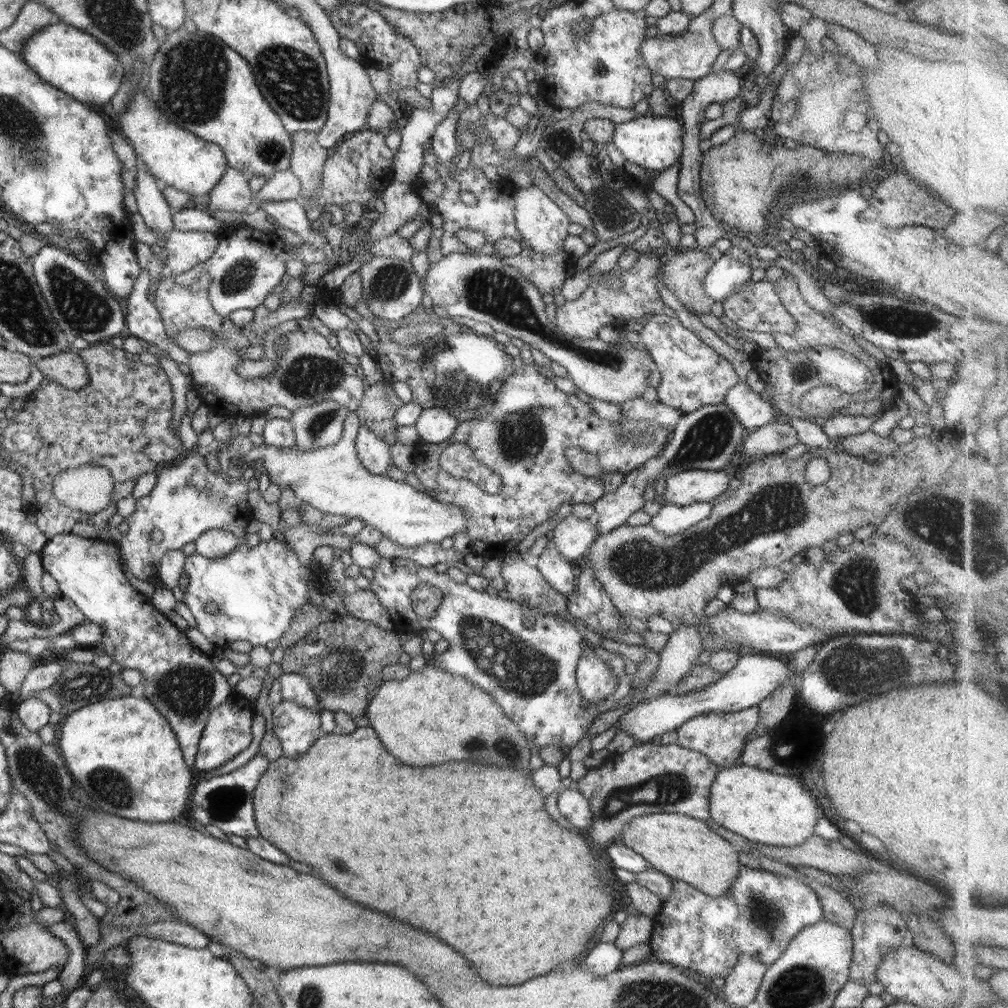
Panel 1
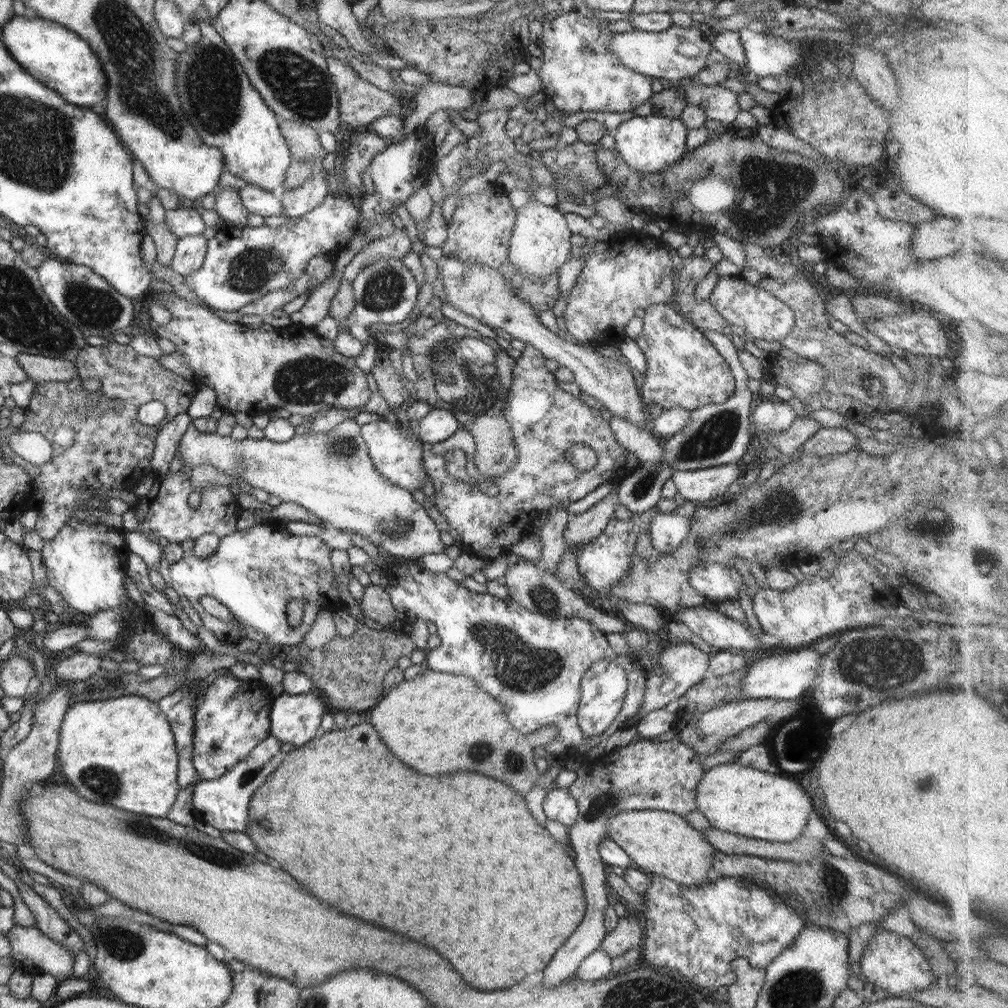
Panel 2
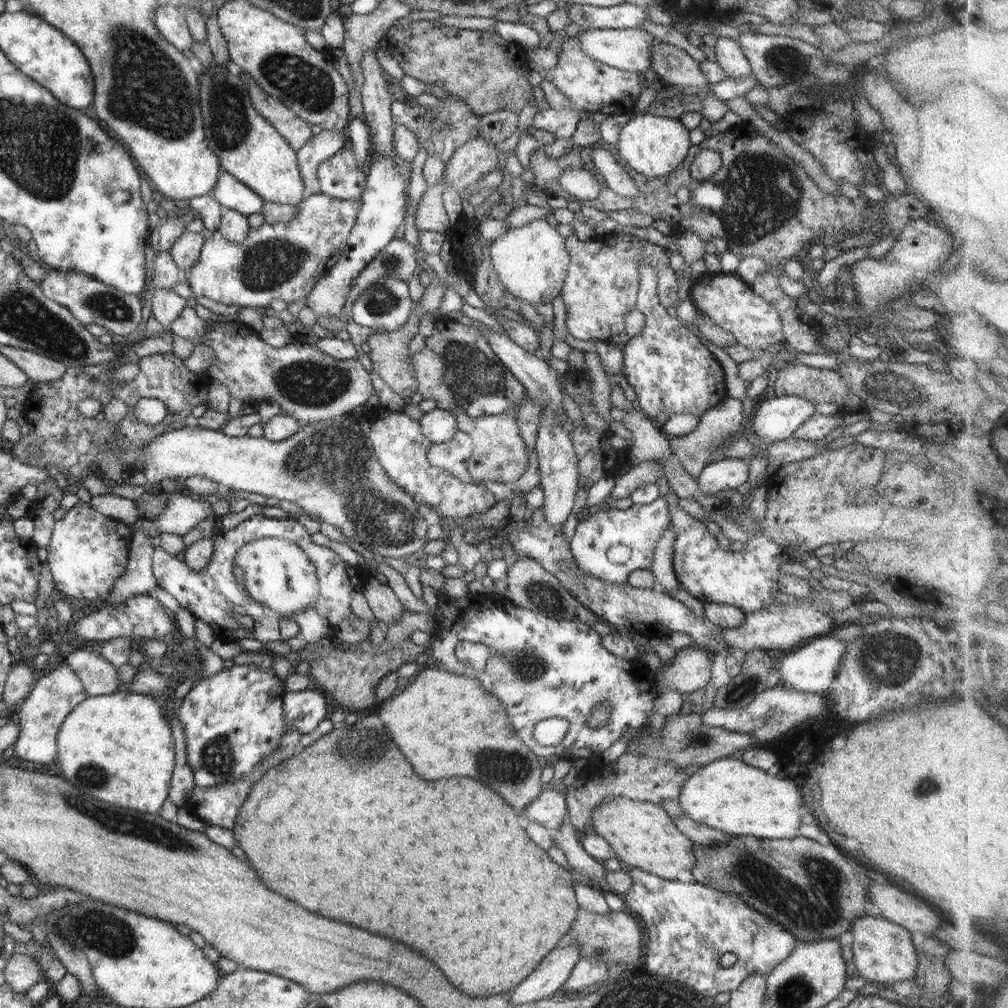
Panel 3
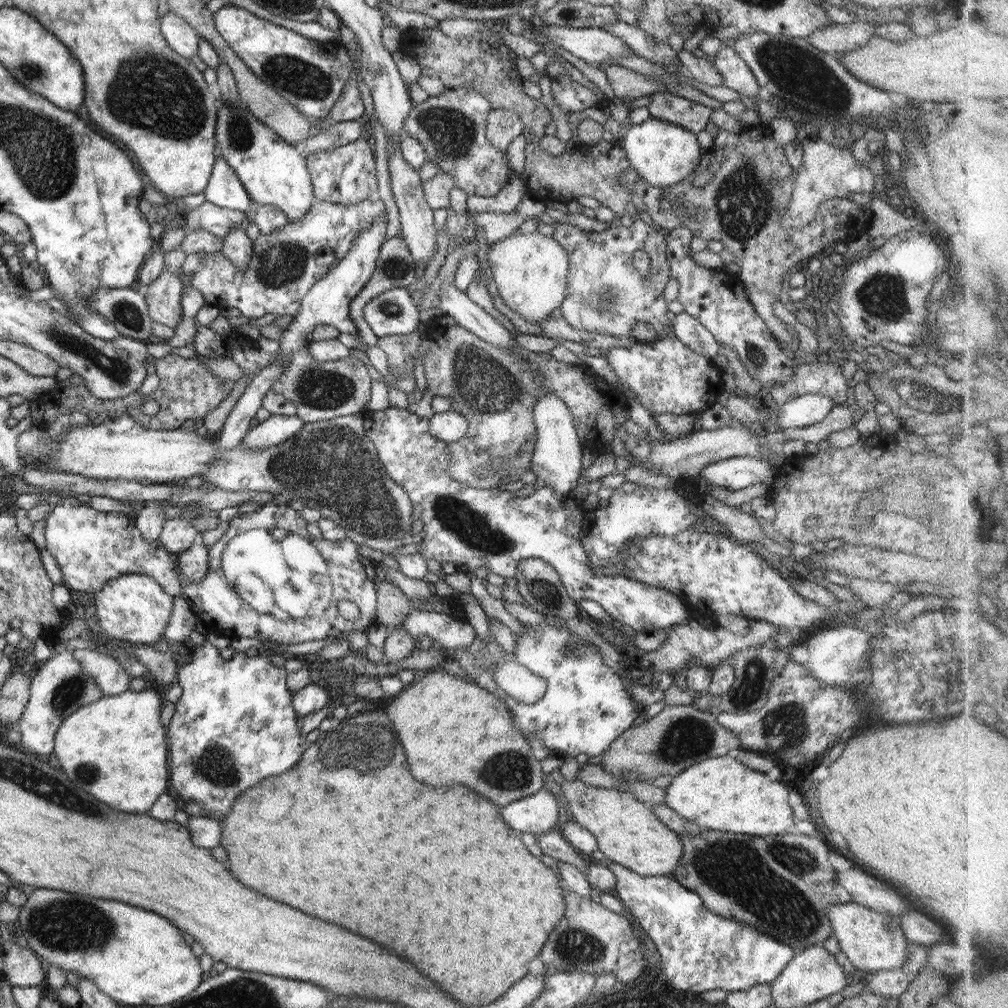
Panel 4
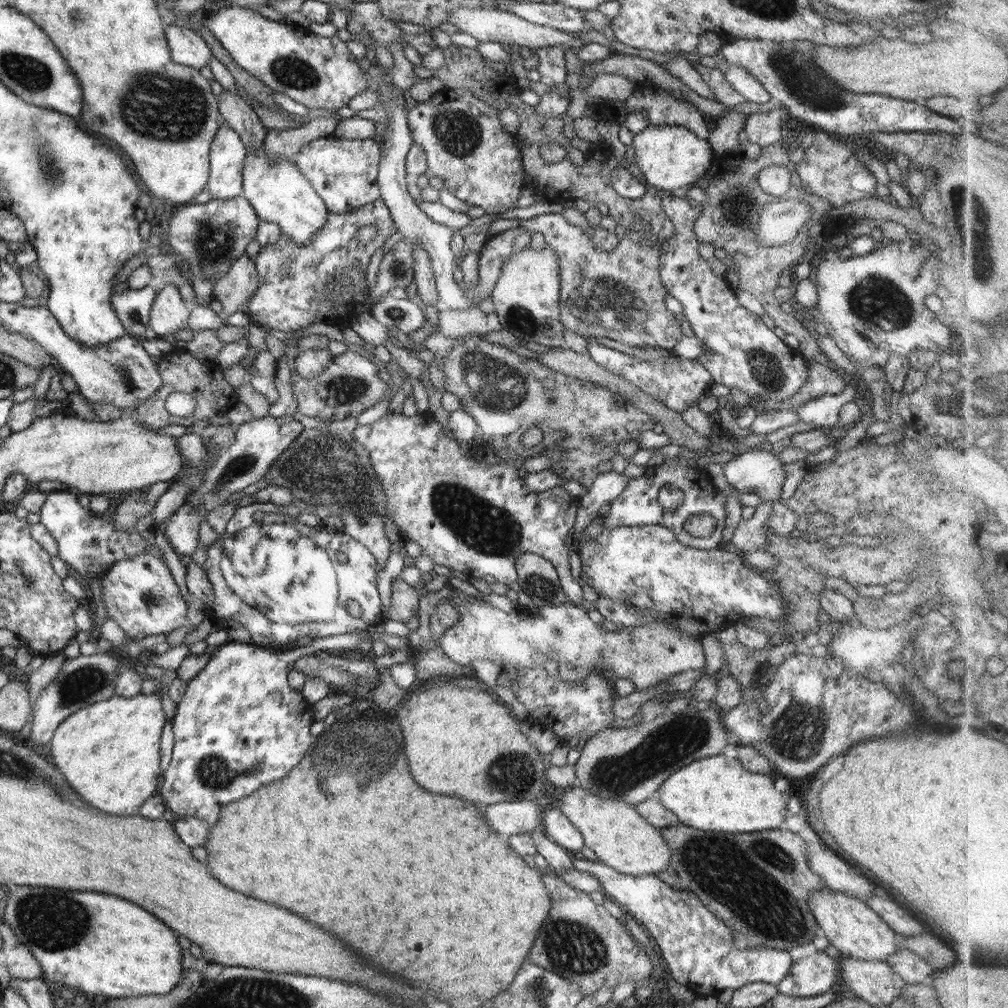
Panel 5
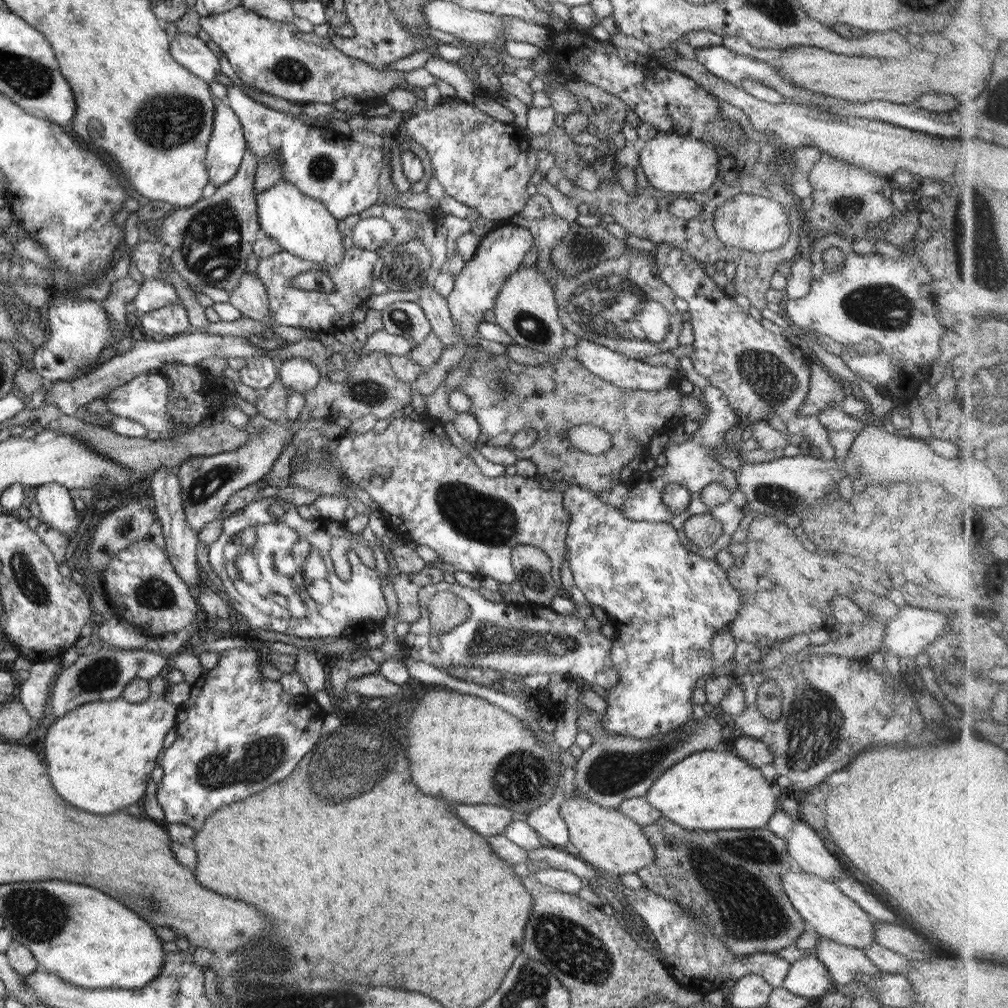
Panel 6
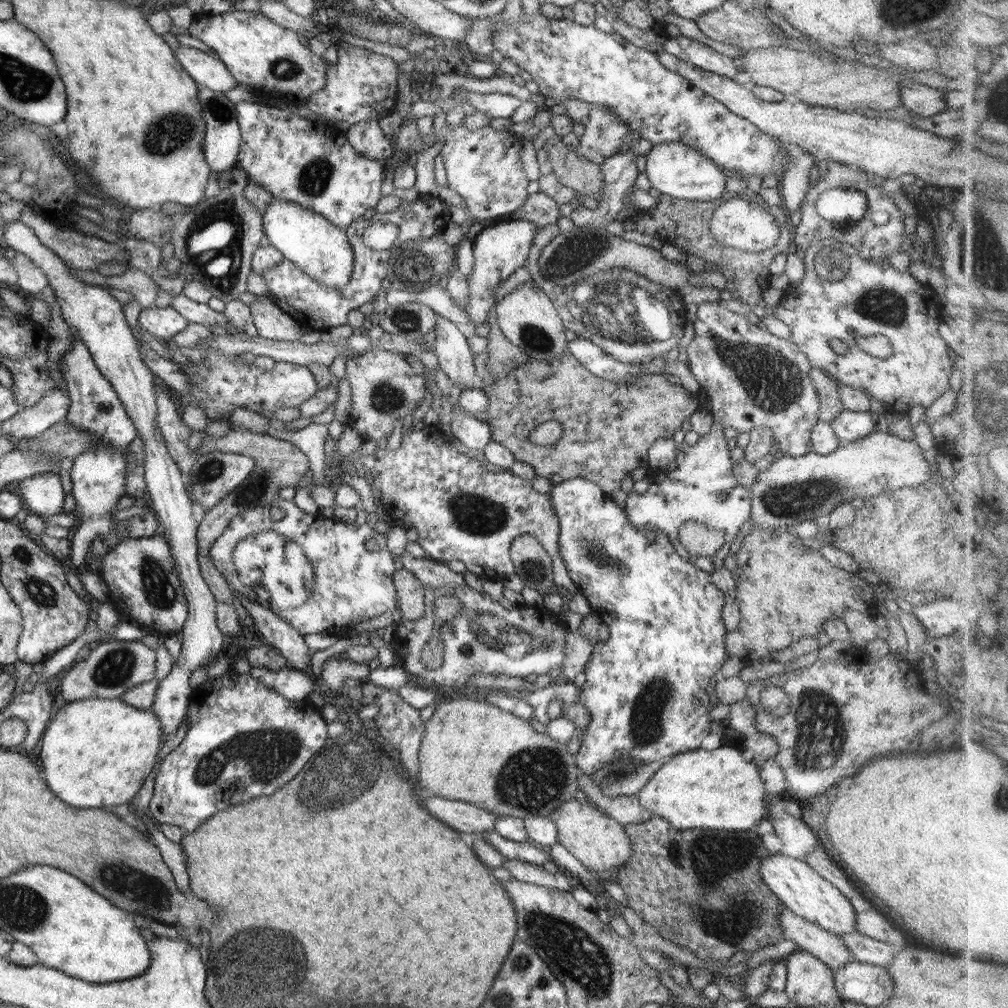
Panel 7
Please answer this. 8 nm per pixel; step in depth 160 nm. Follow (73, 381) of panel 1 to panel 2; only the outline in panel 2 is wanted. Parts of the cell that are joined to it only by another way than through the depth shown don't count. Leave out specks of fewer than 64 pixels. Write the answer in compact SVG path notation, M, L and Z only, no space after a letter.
M18 353L18 359L30 378L37 384L41 382L65 383L78 374L75 362L65 358L50 358L37 354Z

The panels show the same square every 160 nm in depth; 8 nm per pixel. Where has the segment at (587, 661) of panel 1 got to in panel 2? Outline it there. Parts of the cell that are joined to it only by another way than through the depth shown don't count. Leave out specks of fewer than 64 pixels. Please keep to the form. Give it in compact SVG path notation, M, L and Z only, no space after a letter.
M595 662L582 676L580 684L581 700L577 711L577 723L586 737L594 737L615 722L627 696L628 680L626 672L614 662Z

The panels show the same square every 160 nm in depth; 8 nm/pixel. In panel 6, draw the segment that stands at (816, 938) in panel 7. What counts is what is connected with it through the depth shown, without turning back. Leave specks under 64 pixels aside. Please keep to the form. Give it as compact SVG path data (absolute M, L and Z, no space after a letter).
M818 935L814 956L828 969L836 984L867 985L881 970L870 962L864 949L857 949Z

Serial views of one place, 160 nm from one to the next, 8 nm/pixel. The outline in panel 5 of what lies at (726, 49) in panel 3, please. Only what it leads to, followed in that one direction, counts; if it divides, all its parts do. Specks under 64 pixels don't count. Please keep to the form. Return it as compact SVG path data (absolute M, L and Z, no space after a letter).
M728 64L723 73L734 90L742 93L748 101L766 104L773 100L771 94L745 68Z

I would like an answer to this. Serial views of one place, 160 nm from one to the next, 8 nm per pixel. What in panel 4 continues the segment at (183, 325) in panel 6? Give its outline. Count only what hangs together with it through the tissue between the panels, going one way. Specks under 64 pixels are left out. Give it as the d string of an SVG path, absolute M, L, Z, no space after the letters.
M162 270L154 282L143 288L150 318L170 329L176 329L183 319L181 301L184 300L185 280Z

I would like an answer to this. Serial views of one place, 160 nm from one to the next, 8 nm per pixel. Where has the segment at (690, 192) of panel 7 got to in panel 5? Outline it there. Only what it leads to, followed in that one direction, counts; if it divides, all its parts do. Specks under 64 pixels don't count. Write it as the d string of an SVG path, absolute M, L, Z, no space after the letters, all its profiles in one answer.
M650 126L634 135L632 146L636 164L648 184L660 191L672 191L682 186L693 186L714 168L716 154L708 140L698 138L683 126Z

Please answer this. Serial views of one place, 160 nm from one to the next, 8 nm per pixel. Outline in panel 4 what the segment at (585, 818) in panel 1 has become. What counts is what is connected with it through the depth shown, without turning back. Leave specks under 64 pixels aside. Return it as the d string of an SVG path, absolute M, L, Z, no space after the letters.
M547 787L502 808L504 822L520 832L544 834L560 824L563 807Z

